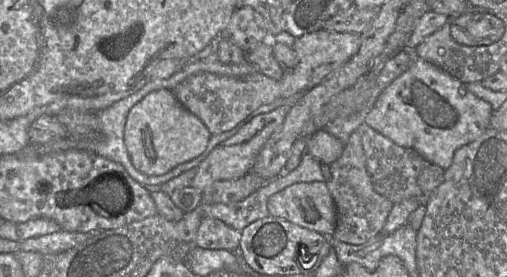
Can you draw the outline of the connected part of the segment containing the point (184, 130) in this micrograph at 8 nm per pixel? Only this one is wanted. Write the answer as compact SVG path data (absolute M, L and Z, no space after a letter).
M159 89L147 94L129 111L124 143L139 172L159 176L202 154L211 136L205 124L184 108L171 90Z

